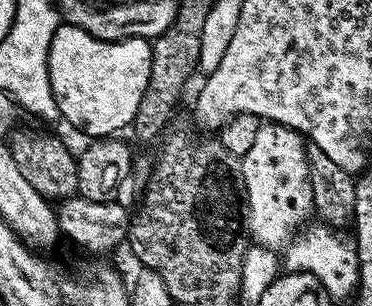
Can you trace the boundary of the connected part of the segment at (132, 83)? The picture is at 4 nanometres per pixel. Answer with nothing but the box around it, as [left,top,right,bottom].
[47,25,152,137]

